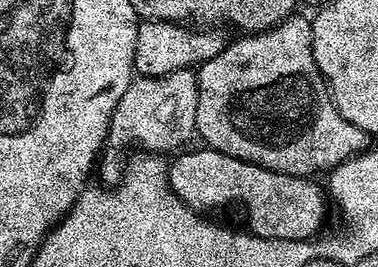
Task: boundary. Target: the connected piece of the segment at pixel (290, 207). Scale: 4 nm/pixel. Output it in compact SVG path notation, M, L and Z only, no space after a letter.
M207 145L201 148L201 151L185 150L180 153L185 153L185 155L177 154L175 156L177 159L173 158L168 168L170 185L186 206L193 207L195 211L201 213L212 213L208 211L216 211L219 207L232 207L235 203L241 203L244 206L244 215L248 218L247 230L251 234L267 239L310 239L323 228L320 226L323 225L324 218L328 215L328 207L330 211L330 199L325 188L321 184L320 187L316 184L315 178L278 173L257 163L230 157Z

